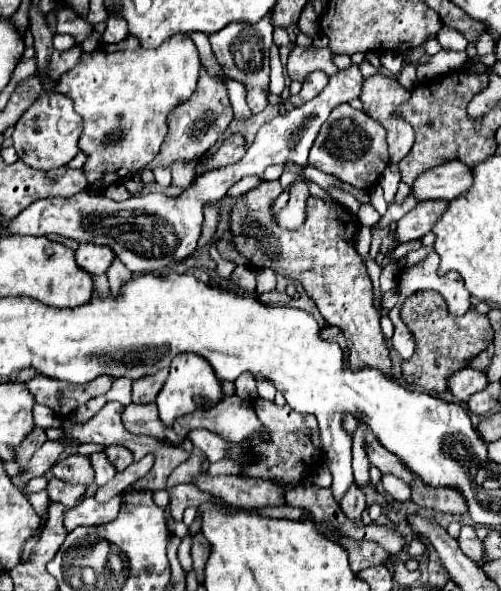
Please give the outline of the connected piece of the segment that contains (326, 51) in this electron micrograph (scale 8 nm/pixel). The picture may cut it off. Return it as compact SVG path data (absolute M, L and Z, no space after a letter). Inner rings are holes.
M298 44L292 48L288 56L286 70L288 76L298 82L302 82L314 70L322 70L328 76L334 76L338 72L336 64L332 62L330 48L314 48L314 46L298 46Z

